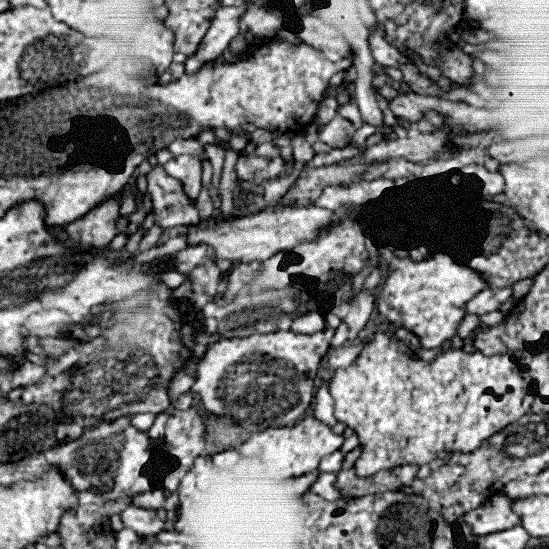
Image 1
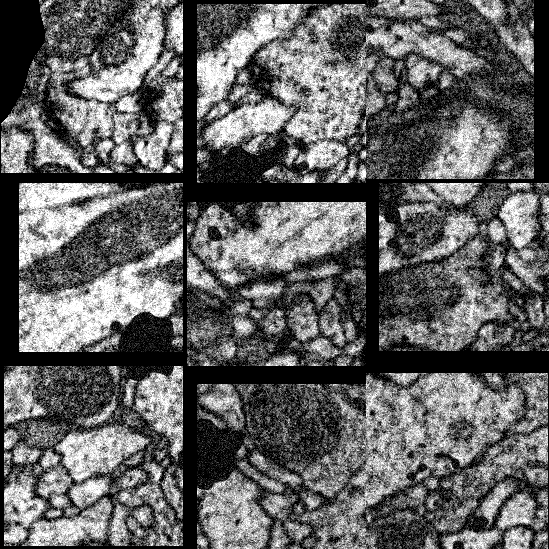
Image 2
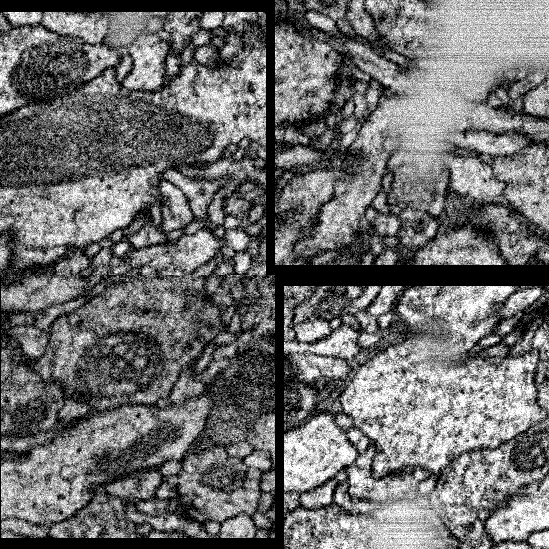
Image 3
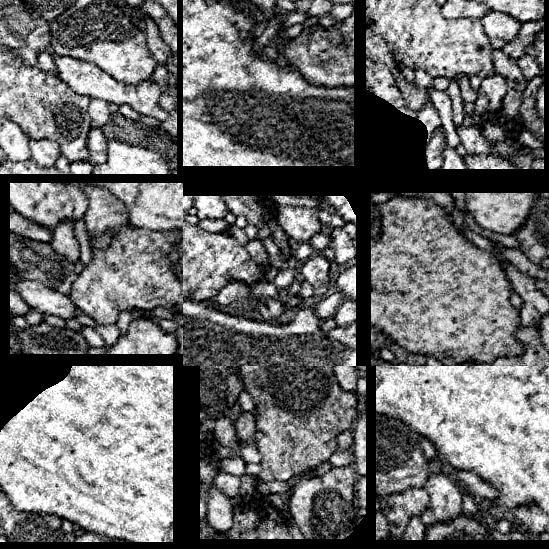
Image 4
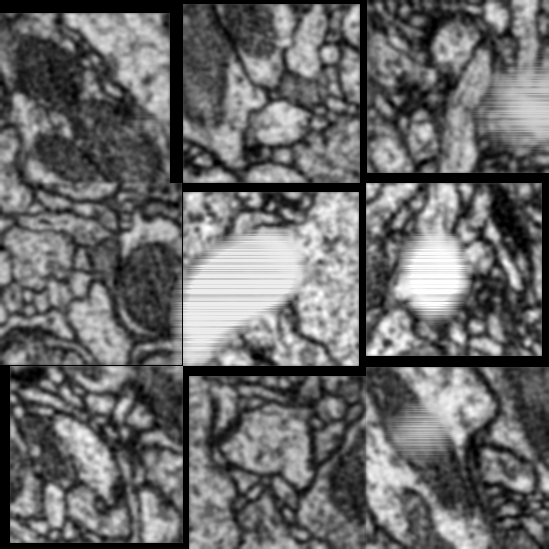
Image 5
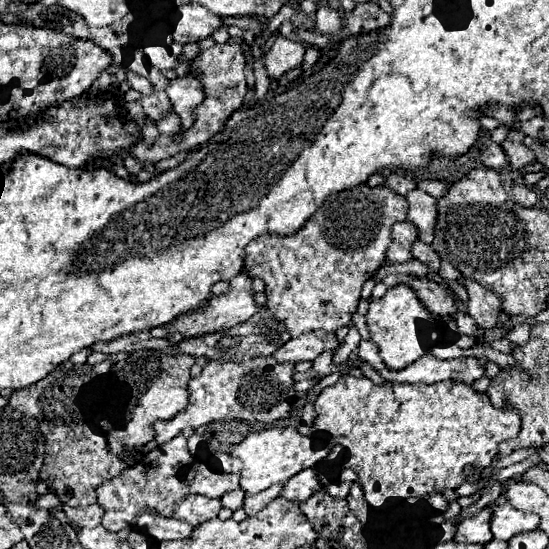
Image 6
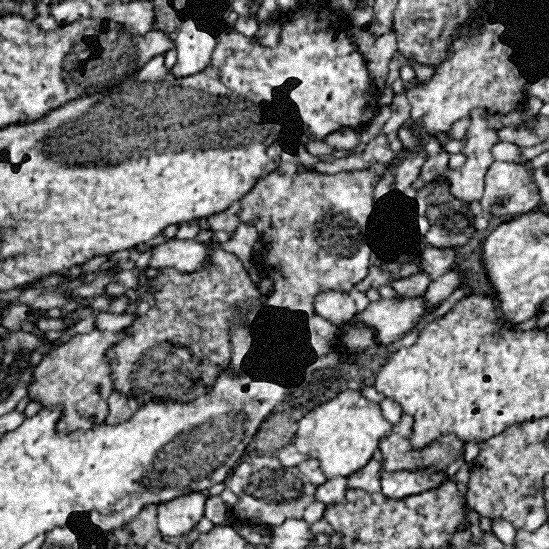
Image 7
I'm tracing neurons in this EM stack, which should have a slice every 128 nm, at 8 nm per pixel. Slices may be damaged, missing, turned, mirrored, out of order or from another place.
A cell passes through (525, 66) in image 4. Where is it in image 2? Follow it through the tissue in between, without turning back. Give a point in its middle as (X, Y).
(156, 473)

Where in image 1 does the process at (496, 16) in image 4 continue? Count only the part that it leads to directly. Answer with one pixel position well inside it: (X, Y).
(325, 484)

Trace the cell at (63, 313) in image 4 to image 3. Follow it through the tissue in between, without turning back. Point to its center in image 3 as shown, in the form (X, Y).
(307, 332)

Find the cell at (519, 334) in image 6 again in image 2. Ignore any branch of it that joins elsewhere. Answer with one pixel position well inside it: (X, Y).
(280, 505)

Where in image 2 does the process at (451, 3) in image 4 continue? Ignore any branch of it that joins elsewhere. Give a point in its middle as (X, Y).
(82, 495)

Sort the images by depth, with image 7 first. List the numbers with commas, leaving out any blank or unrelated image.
7, 3, 1, 5, 2, 6, 4

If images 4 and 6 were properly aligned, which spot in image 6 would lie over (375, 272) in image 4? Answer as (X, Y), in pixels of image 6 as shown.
(353, 478)

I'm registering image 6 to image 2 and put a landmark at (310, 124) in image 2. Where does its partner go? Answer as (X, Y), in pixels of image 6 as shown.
(309, 305)

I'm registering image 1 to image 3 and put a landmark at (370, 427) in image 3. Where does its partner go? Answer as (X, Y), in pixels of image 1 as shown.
(361, 416)

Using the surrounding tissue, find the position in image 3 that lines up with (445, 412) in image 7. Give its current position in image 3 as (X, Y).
(412, 430)

